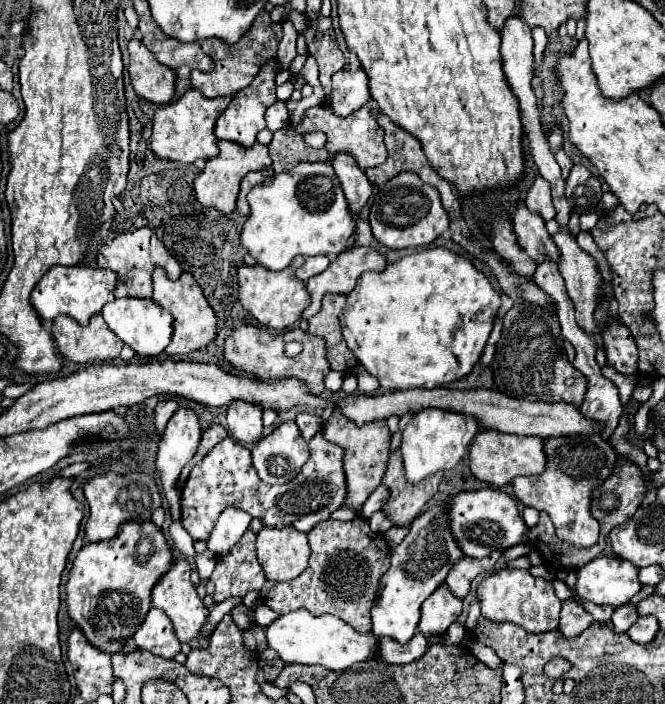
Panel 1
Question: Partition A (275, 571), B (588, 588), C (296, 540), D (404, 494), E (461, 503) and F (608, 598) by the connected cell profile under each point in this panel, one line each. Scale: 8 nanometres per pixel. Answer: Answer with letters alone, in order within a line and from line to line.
A C
B F
D
E

